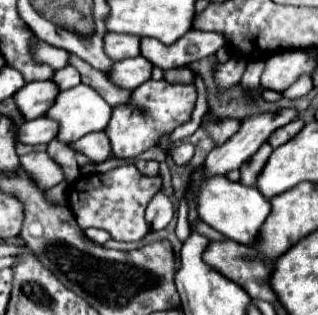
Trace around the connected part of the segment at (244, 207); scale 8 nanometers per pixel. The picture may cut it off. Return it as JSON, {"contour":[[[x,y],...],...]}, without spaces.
{"contour":[[[194,173],[192,179],[198,191],[200,219],[212,229],[220,231],[224,237],[240,245],[254,245],[260,235],[260,227],[270,215],[270,209],[272,209],[270,201],[258,189],[244,187],[242,183],[232,183],[228,179],[202,179],[200,173]]]}

